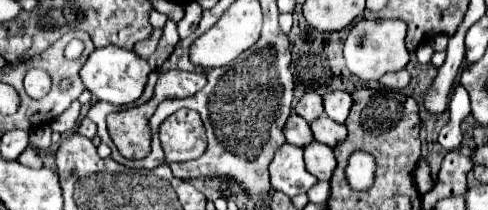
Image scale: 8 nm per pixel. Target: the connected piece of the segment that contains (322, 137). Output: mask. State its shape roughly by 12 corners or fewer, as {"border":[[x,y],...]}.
{"border":[[326,114],[310,124],[314,140],[336,146],[346,138],[346,126]]}

